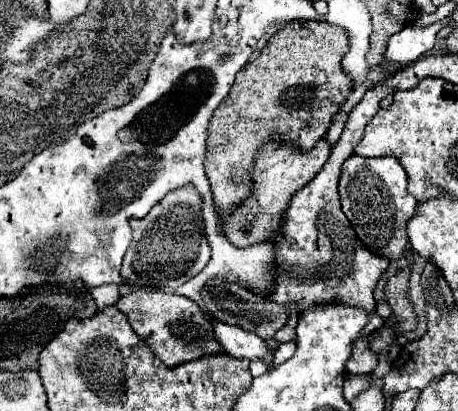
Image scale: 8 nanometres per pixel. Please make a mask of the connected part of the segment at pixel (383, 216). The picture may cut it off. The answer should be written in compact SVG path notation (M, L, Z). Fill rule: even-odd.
M352 154L340 174L340 200L342 200L342 212L350 220L354 232L366 244L368 250L388 256L390 260L396 260L404 254L408 236L406 236L406 224L410 216L414 216L414 208L418 202L408 194L406 190L408 176L400 162L396 158L360 158Z

